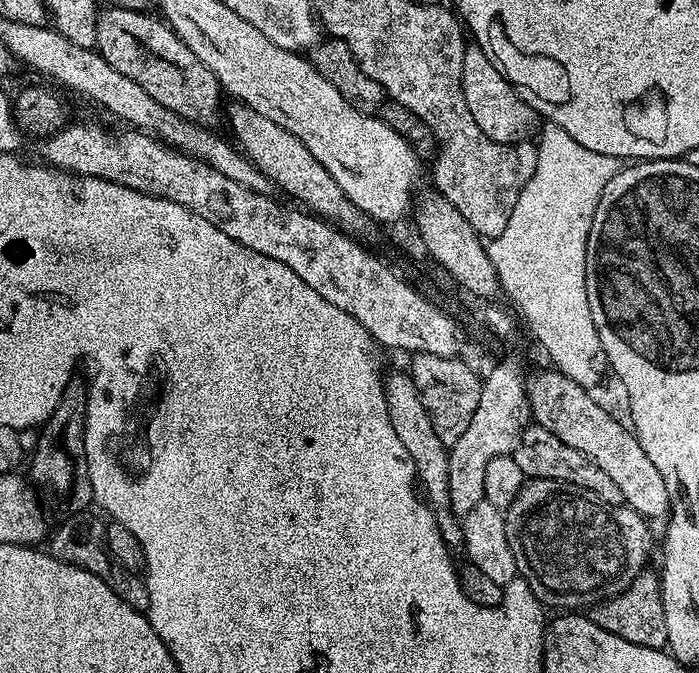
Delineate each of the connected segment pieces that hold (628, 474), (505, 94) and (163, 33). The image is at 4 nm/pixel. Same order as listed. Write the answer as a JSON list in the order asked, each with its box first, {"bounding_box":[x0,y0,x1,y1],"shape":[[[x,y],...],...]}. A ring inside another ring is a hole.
[{"bounding_box":[527,370,670,518],"shape":[[[555,370],[536,372],[527,381],[528,404],[532,407],[532,420],[542,425],[554,438],[562,438],[566,446],[574,446],[598,470],[603,470],[611,478],[618,490],[622,490],[622,498],[627,507],[635,510],[645,518],[652,516],[667,517],[670,512],[670,501],[666,484],[662,482],[662,474],[658,474],[654,462],[646,458],[646,450],[638,442],[635,431],[627,423],[615,420],[587,388],[578,386],[566,374]]]},{"bounding_box":[462,42,542,144],"shape":[[[472,42],[465,47],[462,58],[462,94],[466,98],[466,106],[470,109],[470,114],[474,117],[474,122],[478,122],[478,130],[486,134],[499,144],[522,144],[531,141],[539,133],[542,127],[542,117],[535,112],[523,98],[515,84],[511,84],[504,73],[497,68],[496,63],[480,49],[479,44]]]},{"bounding_box":[96,7,222,125],"shape":[[[105,7],[100,13],[96,39],[100,56],[106,58],[114,70],[126,74],[126,78],[134,78],[134,82],[138,82],[154,102],[162,102],[166,110],[174,110],[195,124],[215,125],[222,97],[218,78],[159,15],[148,15],[147,11]]]}]

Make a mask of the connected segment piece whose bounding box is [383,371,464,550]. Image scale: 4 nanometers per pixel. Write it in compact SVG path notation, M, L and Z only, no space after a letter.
M407 371L392 372L389 376L387 373L383 377L383 382L386 414L390 414L390 426L394 426L394 434L398 434L403 448L406 449L406 454L410 454L410 462L414 462L419 491L422 493L423 499L433 509L440 510L436 512L436 524L440 527L444 543L448 545L449 549L459 549L464 542L464 530L461 521L455 512L444 510L448 508L450 502L449 445L444 444L442 438L438 438L438 434L434 434L430 414L426 414L426 406L422 402L418 386L412 381L412 377Z

